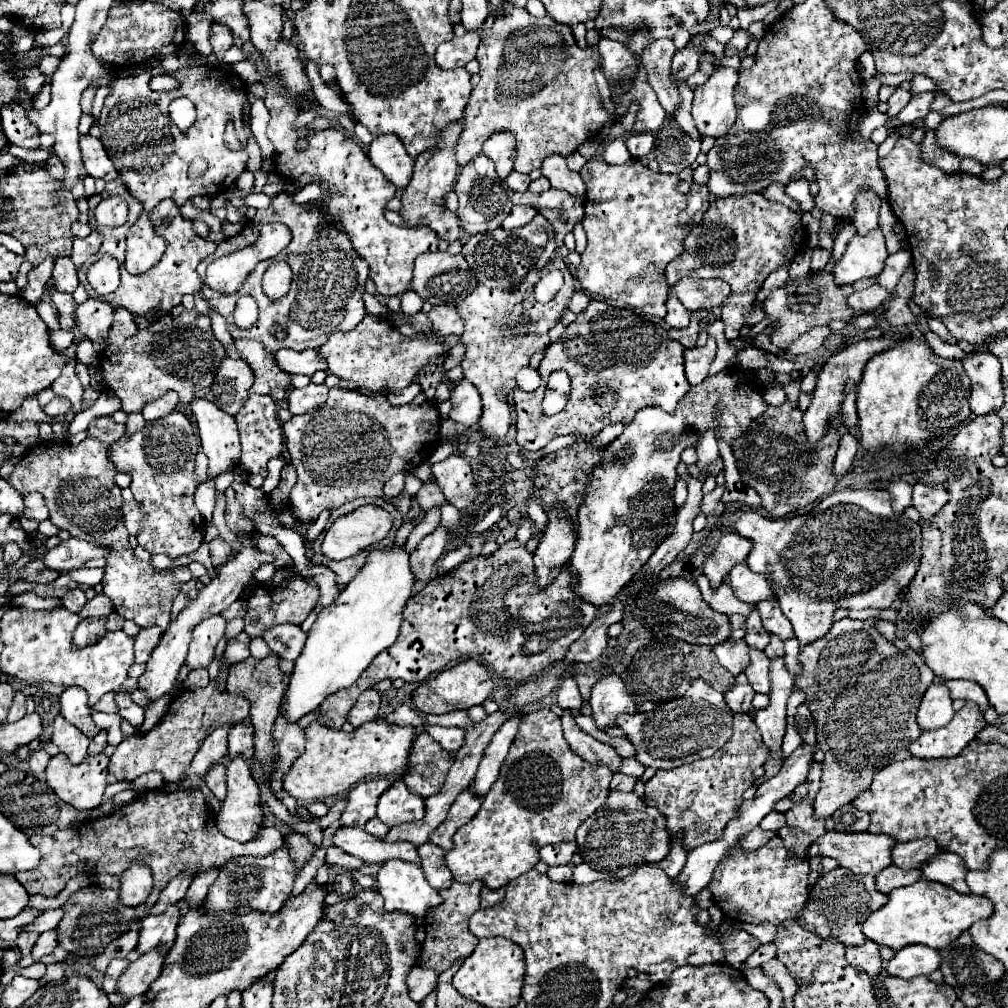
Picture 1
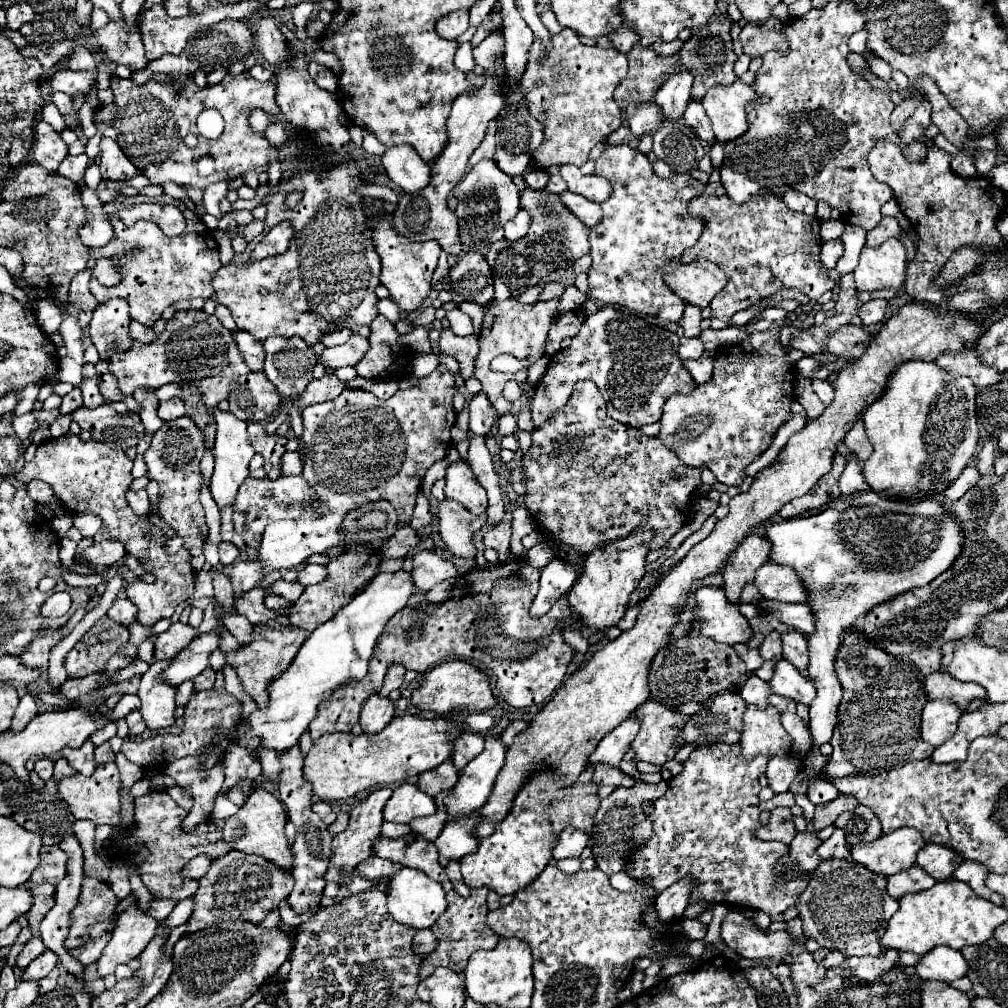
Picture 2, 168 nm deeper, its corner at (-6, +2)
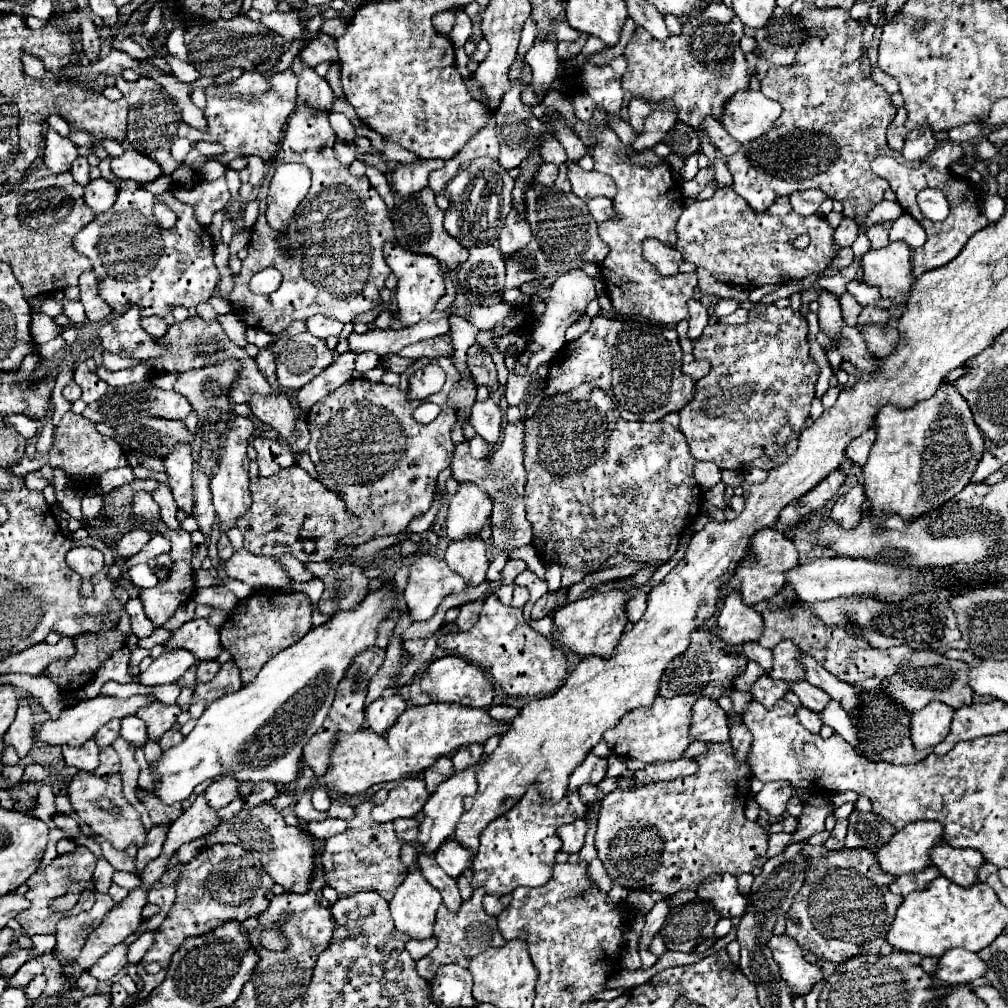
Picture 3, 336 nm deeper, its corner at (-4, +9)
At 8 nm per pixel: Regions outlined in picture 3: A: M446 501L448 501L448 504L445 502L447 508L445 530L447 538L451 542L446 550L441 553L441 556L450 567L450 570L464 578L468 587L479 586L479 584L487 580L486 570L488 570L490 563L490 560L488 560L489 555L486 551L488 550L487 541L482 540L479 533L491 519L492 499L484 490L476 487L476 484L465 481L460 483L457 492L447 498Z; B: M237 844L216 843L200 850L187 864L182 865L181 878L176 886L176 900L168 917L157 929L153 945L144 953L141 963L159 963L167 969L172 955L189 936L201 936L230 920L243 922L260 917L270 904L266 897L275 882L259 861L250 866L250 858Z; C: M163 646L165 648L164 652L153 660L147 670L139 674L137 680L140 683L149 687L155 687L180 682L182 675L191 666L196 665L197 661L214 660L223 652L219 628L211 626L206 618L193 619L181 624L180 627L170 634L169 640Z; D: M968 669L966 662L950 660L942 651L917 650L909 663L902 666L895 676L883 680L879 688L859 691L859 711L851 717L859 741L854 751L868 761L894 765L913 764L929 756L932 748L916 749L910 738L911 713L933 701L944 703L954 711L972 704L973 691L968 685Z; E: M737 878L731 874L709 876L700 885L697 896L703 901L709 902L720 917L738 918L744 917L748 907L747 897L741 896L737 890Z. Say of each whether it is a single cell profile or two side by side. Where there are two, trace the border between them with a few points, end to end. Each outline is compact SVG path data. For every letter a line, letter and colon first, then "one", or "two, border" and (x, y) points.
A: two, border (478, 535), (468, 535), (451, 541)
B: one
C: two, border (165, 649), (183, 647), (189, 650), (197, 660)
D: two, border (879, 688), (883, 689), (910, 713)
E: one

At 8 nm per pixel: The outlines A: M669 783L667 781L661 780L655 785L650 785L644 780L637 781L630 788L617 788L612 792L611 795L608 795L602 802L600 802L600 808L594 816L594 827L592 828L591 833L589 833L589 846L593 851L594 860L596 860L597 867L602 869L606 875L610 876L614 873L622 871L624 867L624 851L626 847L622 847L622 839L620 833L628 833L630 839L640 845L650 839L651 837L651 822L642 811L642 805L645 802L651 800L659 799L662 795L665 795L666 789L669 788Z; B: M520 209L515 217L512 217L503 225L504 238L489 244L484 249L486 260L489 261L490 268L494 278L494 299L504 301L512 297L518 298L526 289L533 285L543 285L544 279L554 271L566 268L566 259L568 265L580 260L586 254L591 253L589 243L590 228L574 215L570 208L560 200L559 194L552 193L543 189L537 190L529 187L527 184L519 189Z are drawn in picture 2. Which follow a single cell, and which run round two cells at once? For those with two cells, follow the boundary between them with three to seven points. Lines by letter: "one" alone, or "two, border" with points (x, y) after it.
A: one
B: two, border (520, 208), (530, 215), (527, 232), (517, 241), (508, 241), (504, 238)

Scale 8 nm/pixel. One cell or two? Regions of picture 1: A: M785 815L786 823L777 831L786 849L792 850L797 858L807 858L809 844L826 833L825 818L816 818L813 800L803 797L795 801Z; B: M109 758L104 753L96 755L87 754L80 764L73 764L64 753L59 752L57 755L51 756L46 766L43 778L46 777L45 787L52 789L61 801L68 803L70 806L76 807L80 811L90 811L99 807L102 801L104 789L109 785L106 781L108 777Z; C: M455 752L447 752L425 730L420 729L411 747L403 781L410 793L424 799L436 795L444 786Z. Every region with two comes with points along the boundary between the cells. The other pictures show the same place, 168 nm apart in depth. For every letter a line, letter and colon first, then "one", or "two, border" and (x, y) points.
A: one
B: one
C: one

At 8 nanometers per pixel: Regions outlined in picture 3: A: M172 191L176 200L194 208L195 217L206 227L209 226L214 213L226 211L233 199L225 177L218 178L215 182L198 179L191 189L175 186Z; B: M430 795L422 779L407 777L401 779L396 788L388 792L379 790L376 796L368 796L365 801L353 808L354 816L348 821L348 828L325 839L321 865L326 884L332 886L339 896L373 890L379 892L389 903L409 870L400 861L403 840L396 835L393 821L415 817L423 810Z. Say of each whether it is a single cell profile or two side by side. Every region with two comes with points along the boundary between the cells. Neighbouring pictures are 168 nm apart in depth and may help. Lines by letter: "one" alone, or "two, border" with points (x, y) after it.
A: one
B: two, border (387, 792), (385, 799), (370, 811), (370, 815), (377, 822), (392, 821)

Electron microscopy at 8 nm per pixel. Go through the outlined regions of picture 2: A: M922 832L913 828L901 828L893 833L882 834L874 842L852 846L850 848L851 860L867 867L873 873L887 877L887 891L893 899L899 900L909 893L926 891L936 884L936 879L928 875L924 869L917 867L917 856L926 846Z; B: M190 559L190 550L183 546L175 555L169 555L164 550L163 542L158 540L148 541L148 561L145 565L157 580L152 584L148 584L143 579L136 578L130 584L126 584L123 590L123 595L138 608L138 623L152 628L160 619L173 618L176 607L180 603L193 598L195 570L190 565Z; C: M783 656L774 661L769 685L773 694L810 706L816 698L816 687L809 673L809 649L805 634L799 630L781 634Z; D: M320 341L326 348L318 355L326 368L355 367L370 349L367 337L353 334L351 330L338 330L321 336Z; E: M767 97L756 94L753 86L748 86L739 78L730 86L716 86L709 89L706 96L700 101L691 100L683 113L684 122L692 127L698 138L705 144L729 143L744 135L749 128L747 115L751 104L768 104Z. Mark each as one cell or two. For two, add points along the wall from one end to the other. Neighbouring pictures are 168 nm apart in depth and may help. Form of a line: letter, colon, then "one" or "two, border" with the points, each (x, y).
A: two, border (916, 866), (912, 865), (887, 877)
B: one
C: two, border (782, 657), (796, 669), (810, 680)
D: two, border (352, 333), (342, 343), (326, 348)
E: two, border (702, 102), (701, 105), (710, 121), (711, 129), (717, 141)

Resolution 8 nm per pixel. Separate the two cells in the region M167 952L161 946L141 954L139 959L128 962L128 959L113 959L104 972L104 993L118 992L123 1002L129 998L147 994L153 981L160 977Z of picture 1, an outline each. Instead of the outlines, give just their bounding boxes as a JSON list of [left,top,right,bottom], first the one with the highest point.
[[117,946,167,1003],[101,959,128,993]]

